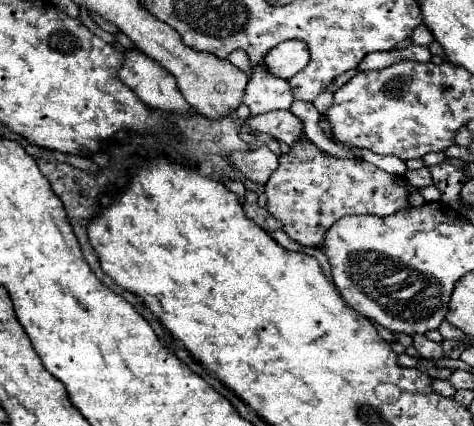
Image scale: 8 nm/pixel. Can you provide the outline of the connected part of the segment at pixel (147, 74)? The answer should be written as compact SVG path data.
M131 48L125 50L123 66L117 70L117 76L123 84L127 84L147 106L189 114L191 106L183 100L177 80L161 68L155 60L145 56L143 52Z

